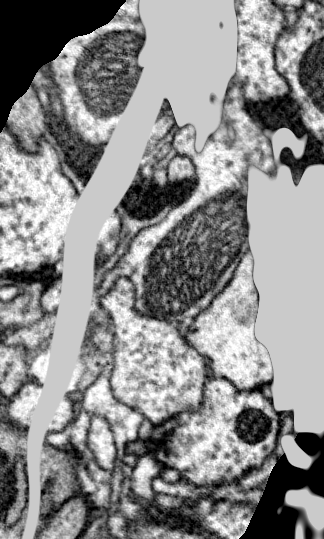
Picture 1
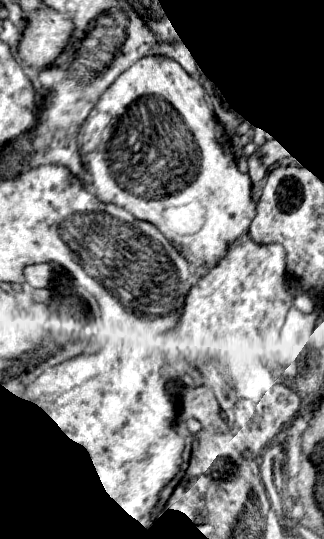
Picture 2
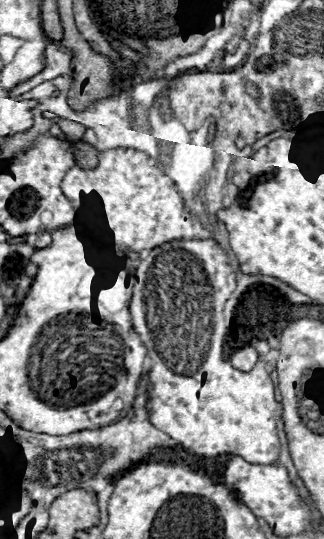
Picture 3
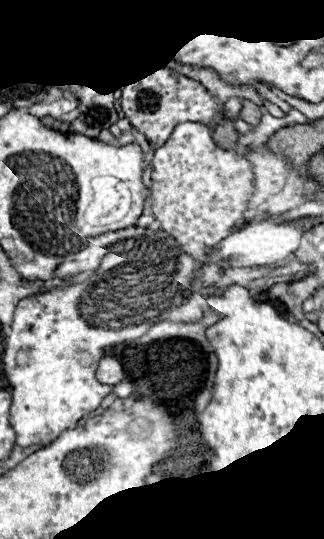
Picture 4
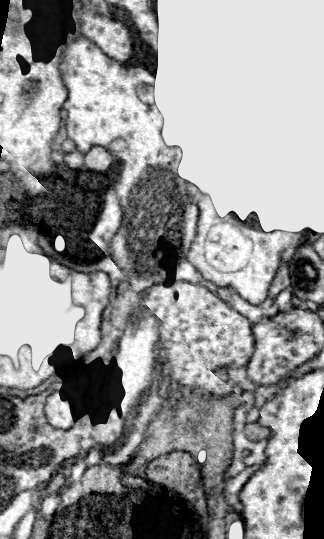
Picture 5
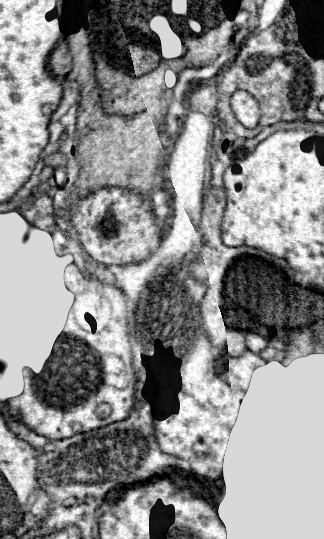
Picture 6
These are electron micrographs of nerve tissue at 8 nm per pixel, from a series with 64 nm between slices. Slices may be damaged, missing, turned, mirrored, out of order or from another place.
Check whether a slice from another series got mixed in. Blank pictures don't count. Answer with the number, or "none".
none

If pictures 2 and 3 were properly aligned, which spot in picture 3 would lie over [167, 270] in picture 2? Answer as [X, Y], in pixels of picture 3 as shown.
[155, 271]

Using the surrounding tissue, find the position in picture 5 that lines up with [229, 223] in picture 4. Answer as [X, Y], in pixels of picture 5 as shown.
[166, 364]

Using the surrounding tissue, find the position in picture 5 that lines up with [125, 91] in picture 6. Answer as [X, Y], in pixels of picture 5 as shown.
[187, 474]

